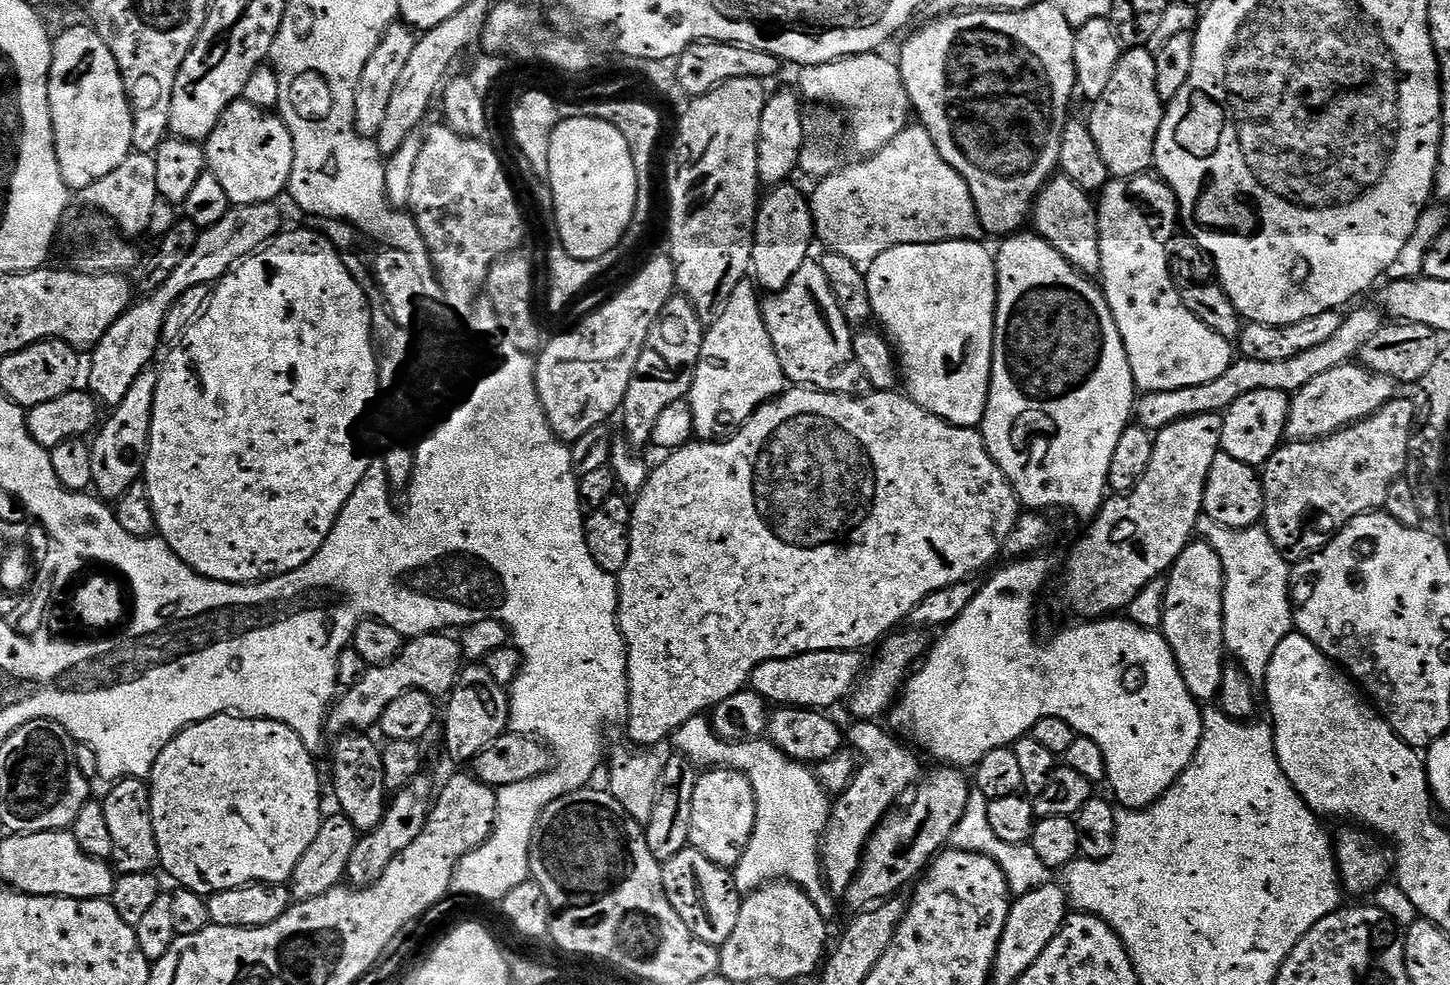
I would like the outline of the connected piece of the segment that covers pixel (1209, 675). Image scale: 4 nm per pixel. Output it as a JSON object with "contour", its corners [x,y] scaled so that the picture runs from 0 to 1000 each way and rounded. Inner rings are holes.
{"contour":[[[823,546],[812,562],[805,582],[801,645],[807,656],[818,692],[818,701],[826,713],[836,713],[841,708],[843,684],[846,677],[843,640],[844,576],[843,566],[832,548]],[[833,711],[833,712],[830,712]]]}

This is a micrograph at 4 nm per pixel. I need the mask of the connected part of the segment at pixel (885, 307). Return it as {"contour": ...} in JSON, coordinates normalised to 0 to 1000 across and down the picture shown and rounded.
{"contour":[[[654,244],[643,248],[617,249],[605,263],[598,276],[600,290],[600,311],[601,320],[606,326],[609,340],[619,355],[619,373],[622,379],[622,390],[625,401],[631,410],[636,412],[641,420],[650,424],[653,430],[660,430],[662,435],[675,436],[679,429],[679,417],[681,411],[681,397],[684,387],[684,352],[686,351],[686,327],[687,326],[687,262],[675,244]]]}

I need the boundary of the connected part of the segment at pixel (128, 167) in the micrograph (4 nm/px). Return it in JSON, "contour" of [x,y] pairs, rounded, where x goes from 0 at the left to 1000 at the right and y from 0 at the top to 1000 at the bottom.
{"contour":[[[93,152],[89,154],[79,173],[73,177],[73,181],[68,181],[68,185],[54,192],[54,199],[59,207],[57,210],[76,220],[86,240],[99,241],[103,229],[103,221],[106,220],[106,205],[110,202],[107,163],[106,156],[98,156]]]}

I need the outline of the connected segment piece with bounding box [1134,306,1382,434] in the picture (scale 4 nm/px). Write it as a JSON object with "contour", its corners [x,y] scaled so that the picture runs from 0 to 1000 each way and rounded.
{"contour":[[[951,312],[935,313],[927,321],[926,331],[915,347],[906,351],[906,355],[901,355],[901,359],[892,359],[892,363],[887,363],[884,368],[865,368],[857,363],[850,364],[850,370],[837,388],[832,388],[829,392],[818,392],[815,396],[804,396],[803,398],[790,398],[784,405],[782,415],[782,426],[786,434],[793,440],[801,439],[813,426],[819,426],[822,422],[828,422],[830,418],[843,419],[857,400],[865,400],[865,396],[881,396],[893,400],[901,392],[901,388],[906,388],[906,384],[914,380],[914,376],[920,376],[923,372],[934,366],[937,362],[939,351],[950,339],[953,332],[953,317]]]}

